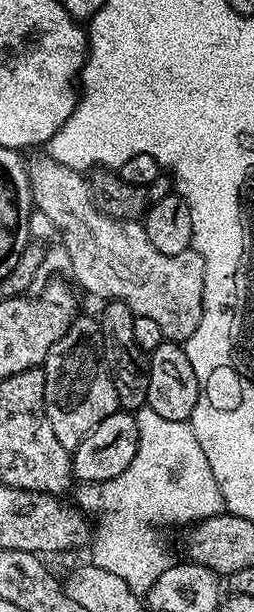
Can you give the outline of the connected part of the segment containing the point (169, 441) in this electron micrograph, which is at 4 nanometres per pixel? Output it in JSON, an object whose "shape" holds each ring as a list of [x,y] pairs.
{"shape":[[[147,406],[135,411],[134,415],[138,442],[136,456],[132,458],[132,462],[120,472],[119,476],[114,476],[111,480],[79,485],[74,500],[83,513],[90,516],[94,514],[98,520],[98,522],[95,520],[90,542],[91,563],[106,572],[111,572],[114,576],[119,576],[132,588],[134,594],[144,596],[152,584],[160,578],[161,573],[172,564],[172,557],[170,558],[162,542],[159,529],[172,525],[183,525],[182,527],[193,525],[223,513],[225,506],[223,493],[220,492],[220,486],[189,422],[167,420]]]}

